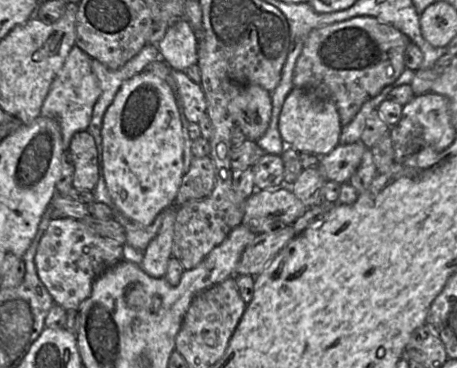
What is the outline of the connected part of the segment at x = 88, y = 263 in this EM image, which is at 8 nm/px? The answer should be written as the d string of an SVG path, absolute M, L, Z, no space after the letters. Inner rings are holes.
M60 217L52 219L43 234L35 255L35 265L38 277L53 298L54 304L68 311L78 310L81 303L90 296L94 282L123 259L123 246L100 237L81 220Z

